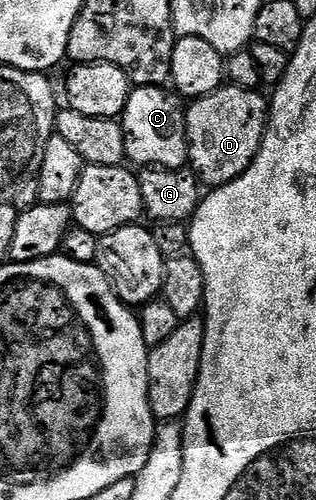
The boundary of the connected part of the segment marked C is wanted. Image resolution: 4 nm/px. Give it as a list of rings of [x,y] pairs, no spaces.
[[[139,86],[130,89],[125,111],[119,119],[125,133],[126,159],[137,168],[162,166],[168,170],[182,169],[189,160],[186,109],[181,95],[165,86]]]

